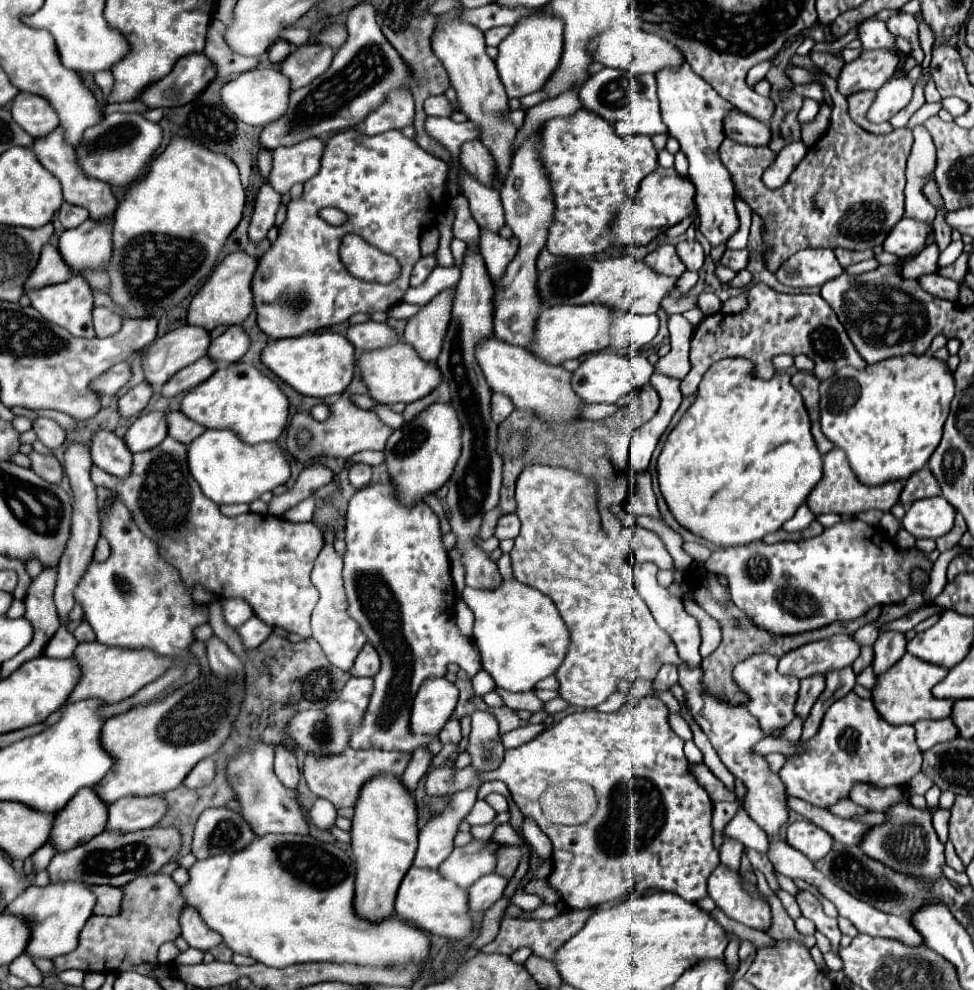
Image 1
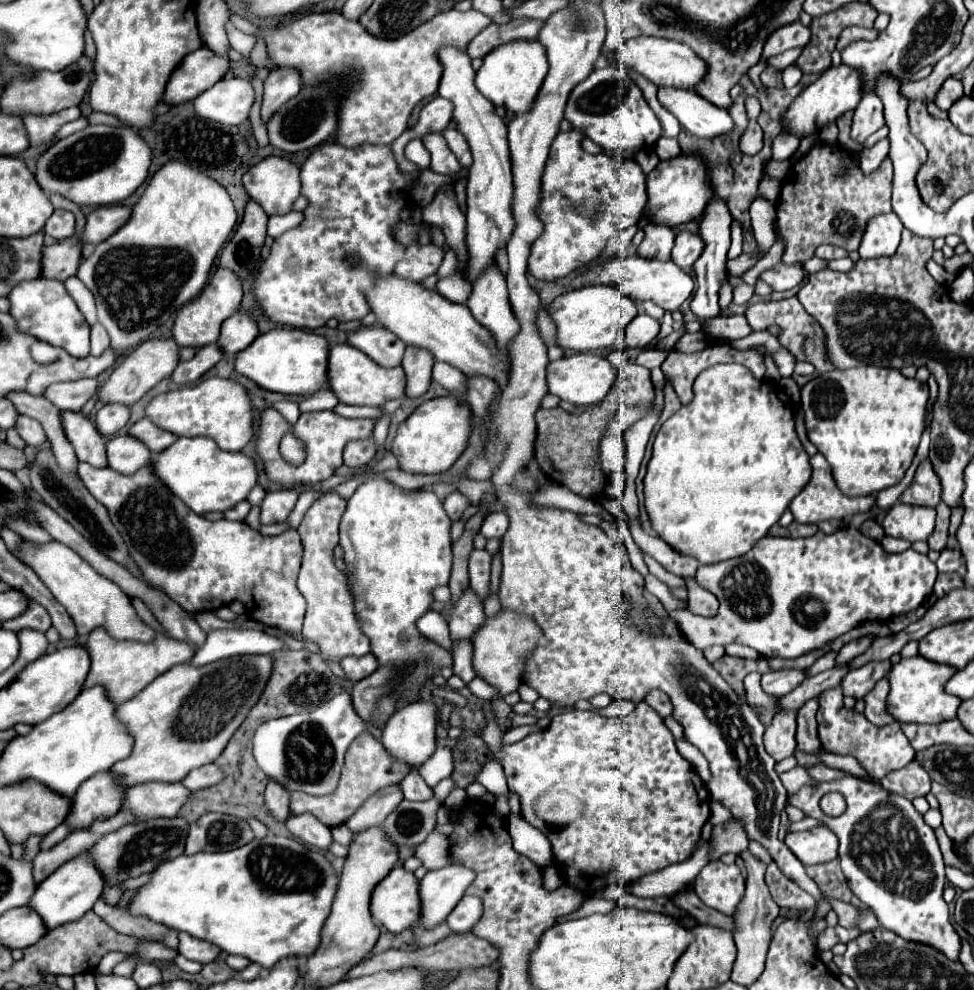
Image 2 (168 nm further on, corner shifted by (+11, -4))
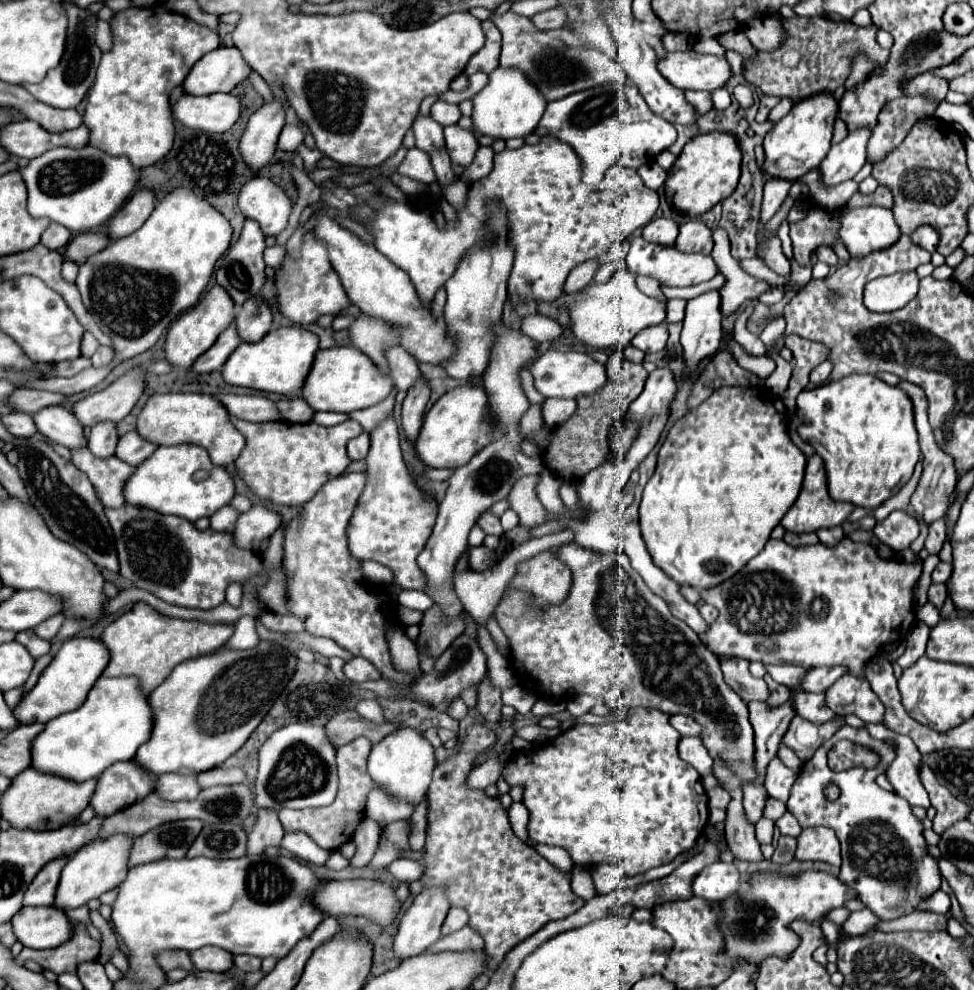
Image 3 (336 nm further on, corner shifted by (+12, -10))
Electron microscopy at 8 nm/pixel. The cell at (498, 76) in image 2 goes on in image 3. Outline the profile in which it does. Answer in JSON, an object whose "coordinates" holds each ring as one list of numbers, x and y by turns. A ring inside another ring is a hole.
{"coordinates":[[497,67,489,73,489,83,473,97,473,133,475,137,493,137,493,139,513,139,527,137,539,125,545,113,545,97,537,91,535,85,529,83,527,77,517,69,501,69]]}

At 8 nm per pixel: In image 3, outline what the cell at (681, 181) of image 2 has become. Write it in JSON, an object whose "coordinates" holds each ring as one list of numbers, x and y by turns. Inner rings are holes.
{"coordinates":[[711,131,699,137,693,137,681,151,679,159,669,171,665,181,665,193,675,203,679,211,689,217,699,217,709,211,715,203,723,201,733,193,741,175,741,147,733,133]]}

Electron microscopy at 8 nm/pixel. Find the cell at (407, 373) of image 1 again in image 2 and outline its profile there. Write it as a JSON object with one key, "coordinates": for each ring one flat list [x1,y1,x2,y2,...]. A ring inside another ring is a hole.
{"coordinates":[[348,343,336,345,330,349,328,359,328,385,340,399,340,403,346,405,368,405,368,407,382,407,390,399,404,397,406,387,406,375,402,375,402,367,378,367,374,361,370,361,362,351,350,347]]}

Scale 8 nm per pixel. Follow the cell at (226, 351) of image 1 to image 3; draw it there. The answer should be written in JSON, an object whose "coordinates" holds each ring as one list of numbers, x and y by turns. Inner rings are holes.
{"coordinates":[[251,297,239,307,235,319,237,319,239,337,243,341,259,341,269,333,273,313,271,313,269,303,263,297,261,299]]}

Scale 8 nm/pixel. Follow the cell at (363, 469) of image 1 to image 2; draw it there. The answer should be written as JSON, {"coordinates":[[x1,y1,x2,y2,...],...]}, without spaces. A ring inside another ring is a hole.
{"coordinates":[[364,439,364,441,352,441,344,449,344,465,352,469,360,469,368,465,376,455,374,449,374,439]]}

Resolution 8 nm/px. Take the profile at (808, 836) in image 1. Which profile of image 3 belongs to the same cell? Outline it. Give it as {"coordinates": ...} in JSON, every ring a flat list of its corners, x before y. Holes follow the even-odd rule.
{"coordinates":[[807,827,797,837,797,861,825,861,839,867,839,839,829,827]]}

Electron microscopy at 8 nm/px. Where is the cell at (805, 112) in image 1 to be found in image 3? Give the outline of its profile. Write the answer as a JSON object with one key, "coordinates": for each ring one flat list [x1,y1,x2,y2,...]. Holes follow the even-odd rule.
{"coordinates":[[767,179,765,181,765,195,763,195,763,207,761,207,761,219,759,219,759,235,757,239,763,241,765,237,765,223,779,211,781,203,785,201,789,193,791,183,785,179]]}

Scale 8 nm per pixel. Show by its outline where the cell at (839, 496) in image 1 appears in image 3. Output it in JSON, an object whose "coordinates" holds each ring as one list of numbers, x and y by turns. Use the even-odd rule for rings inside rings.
{"coordinates":[[811,455,807,459,801,493,799,493,797,501,793,503,793,507,781,519,781,525,785,527,785,531,809,533,809,531,817,531,817,529,823,529,823,527,841,525,849,517,851,511,853,511,851,503,837,503,829,497,829,493,827,493,827,475,825,475,825,469,823,469,823,461,821,461,819,455]]}

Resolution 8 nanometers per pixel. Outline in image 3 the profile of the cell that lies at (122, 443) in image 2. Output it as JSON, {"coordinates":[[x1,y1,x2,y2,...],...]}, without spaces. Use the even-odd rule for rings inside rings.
{"coordinates":[[71,449,71,461,87,473,103,507,117,509,125,503,123,485,135,467,121,463,117,457,97,459,89,449]]}

